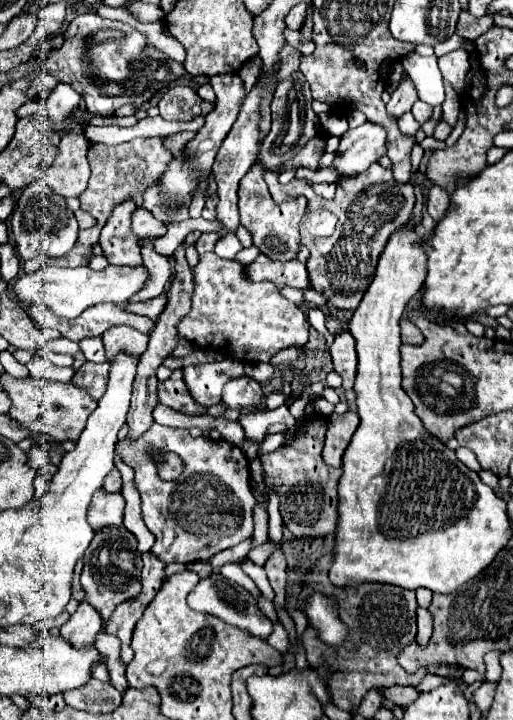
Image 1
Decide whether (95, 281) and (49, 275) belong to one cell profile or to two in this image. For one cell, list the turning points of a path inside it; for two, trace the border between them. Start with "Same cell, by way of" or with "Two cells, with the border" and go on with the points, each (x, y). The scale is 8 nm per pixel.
Same cell, by way of (94, 282)

